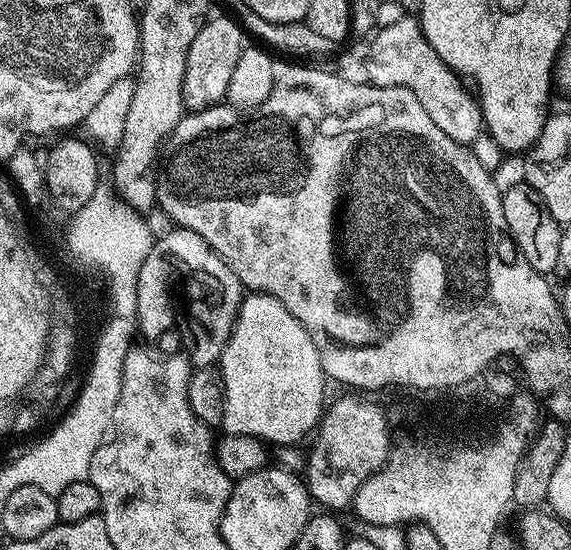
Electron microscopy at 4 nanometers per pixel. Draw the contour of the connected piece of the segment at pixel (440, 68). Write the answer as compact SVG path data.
M405 16L396 24L377 29L371 42L367 47L369 58L364 66L369 76L367 79L375 86L405 87L414 92L419 104L429 113L430 120L446 136L450 136L456 143L470 146L484 129L480 103L472 92L471 96L463 88L463 79L454 69L434 52L419 21L415 17Z

